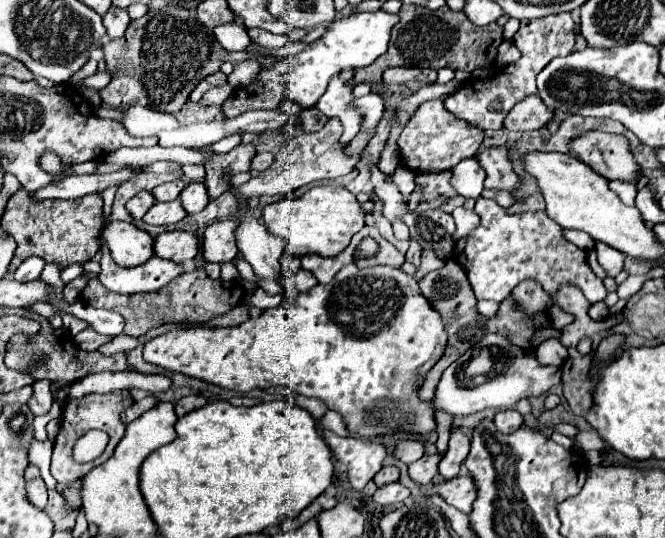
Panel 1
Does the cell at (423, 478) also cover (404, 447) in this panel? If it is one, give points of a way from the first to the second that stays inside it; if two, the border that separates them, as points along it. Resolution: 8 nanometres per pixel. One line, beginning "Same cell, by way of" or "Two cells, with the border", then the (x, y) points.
Two cells, with the border (408, 465), (410, 465), (412, 462), (415, 462), (416, 460), (419, 460), (425, 454)

